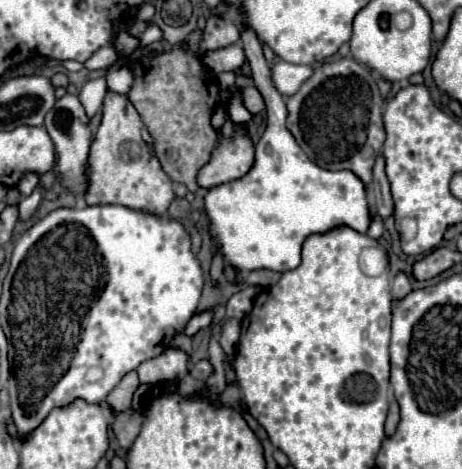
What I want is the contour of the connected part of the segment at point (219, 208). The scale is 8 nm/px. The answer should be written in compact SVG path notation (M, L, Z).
M240 22L240 40L252 68L254 86L266 100L268 126L258 142L252 170L244 178L210 188L204 198L206 212L210 216L214 244L234 268L288 272L298 266L302 242L310 234L328 232L336 226L350 226L366 234L372 224L370 202L364 182L350 170L324 170L304 154L284 124L286 106L272 84L270 66L262 54L262 42L244 22Z

